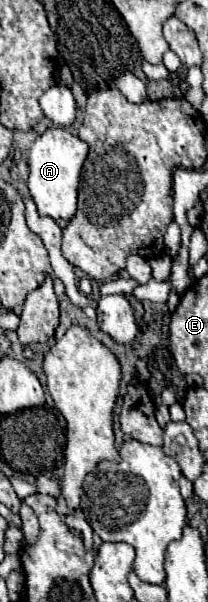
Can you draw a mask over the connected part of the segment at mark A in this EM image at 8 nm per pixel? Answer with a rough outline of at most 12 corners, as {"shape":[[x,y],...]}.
{"shape":[[47,128],[29,150],[39,214],[71,220],[89,144]]}

